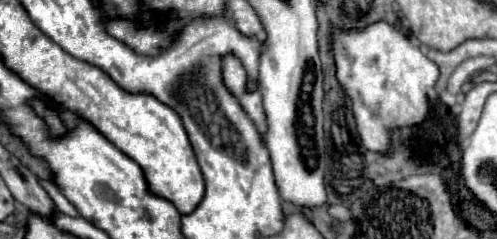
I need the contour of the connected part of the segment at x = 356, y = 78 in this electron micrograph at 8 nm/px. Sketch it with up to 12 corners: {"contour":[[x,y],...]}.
{"contour":[[386,22],[336,30],[362,144],[426,120],[438,66]]}

